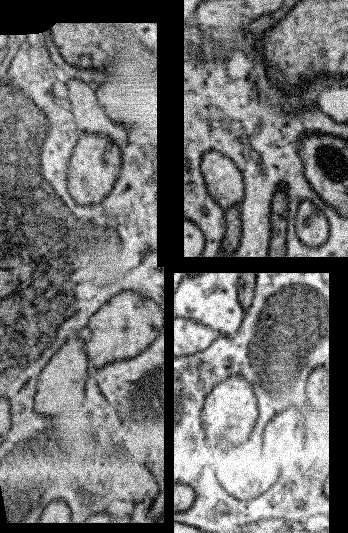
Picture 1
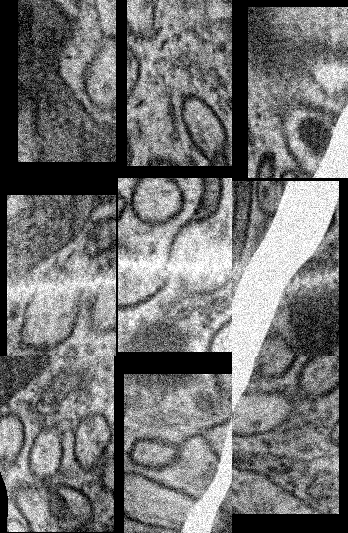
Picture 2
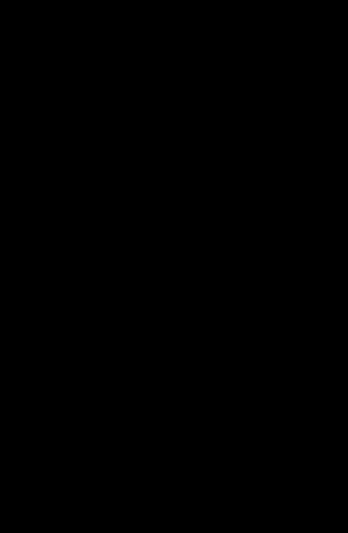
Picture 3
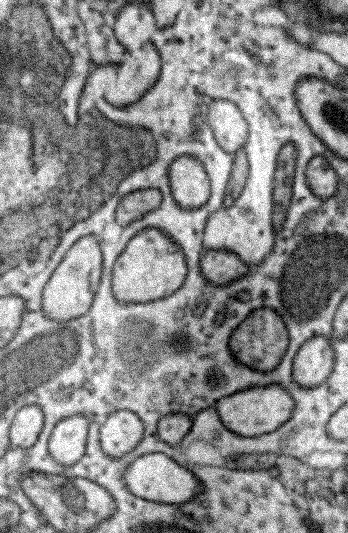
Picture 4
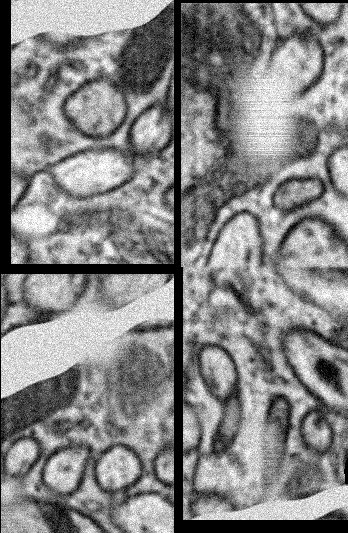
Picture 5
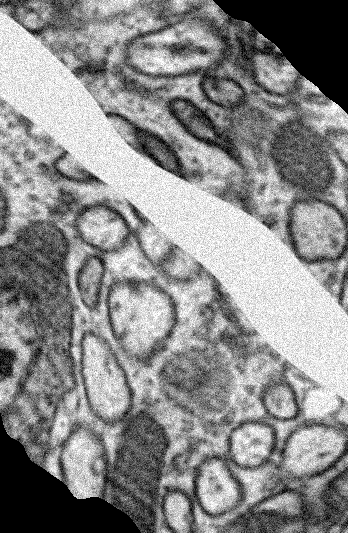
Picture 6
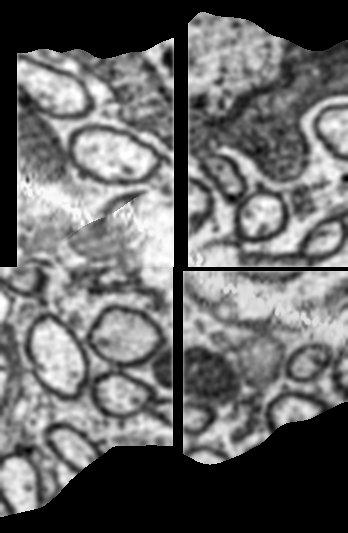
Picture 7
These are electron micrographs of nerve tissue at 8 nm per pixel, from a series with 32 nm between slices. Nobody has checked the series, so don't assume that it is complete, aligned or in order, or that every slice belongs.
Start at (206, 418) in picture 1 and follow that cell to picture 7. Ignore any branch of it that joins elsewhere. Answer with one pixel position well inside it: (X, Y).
(127, 338)

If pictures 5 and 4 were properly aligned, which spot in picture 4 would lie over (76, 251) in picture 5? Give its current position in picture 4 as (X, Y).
(243, 489)

